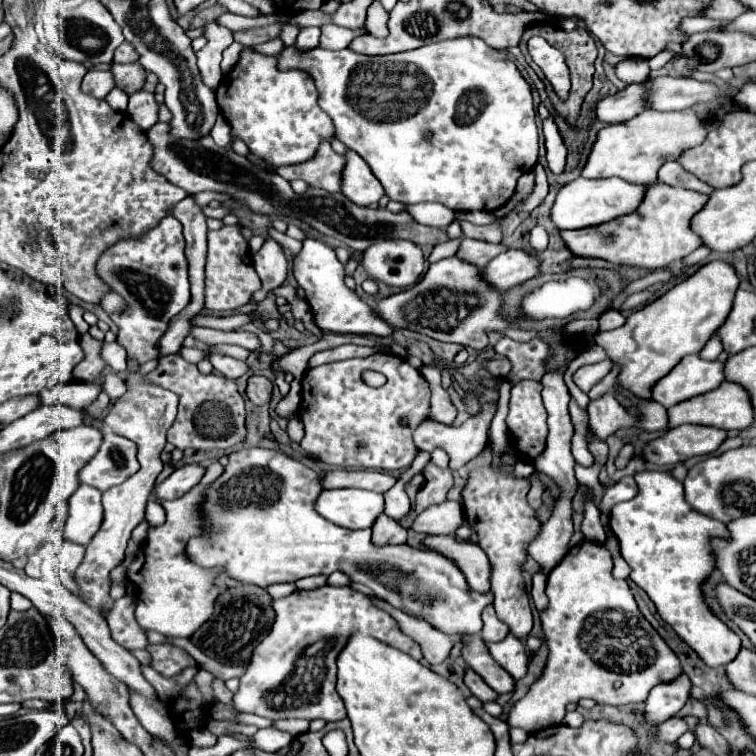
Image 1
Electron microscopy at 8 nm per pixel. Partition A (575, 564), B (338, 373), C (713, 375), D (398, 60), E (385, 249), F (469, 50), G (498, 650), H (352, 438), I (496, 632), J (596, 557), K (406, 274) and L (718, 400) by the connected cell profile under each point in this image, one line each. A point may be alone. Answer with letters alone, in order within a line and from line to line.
A J
B H
C
D F
E K
G
I
L

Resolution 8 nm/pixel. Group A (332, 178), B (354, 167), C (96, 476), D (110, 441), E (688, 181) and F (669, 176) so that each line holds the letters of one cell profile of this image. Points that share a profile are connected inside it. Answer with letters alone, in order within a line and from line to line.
A
B
C D
E F

